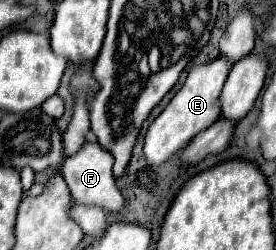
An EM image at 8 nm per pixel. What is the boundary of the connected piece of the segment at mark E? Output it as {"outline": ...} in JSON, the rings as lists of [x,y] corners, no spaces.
{"outline":[[[218,57],[206,65],[194,65],[180,87],[180,91],[172,97],[172,101],[166,105],[166,109],[150,123],[146,137],[144,137],[144,157],[148,165],[160,165],[166,159],[170,159],[174,153],[178,153],[190,139],[194,139],[200,131],[210,127],[214,121],[220,119],[218,111],[218,97],[226,83],[226,77],[230,73],[232,63],[226,63],[226,59]]]}

